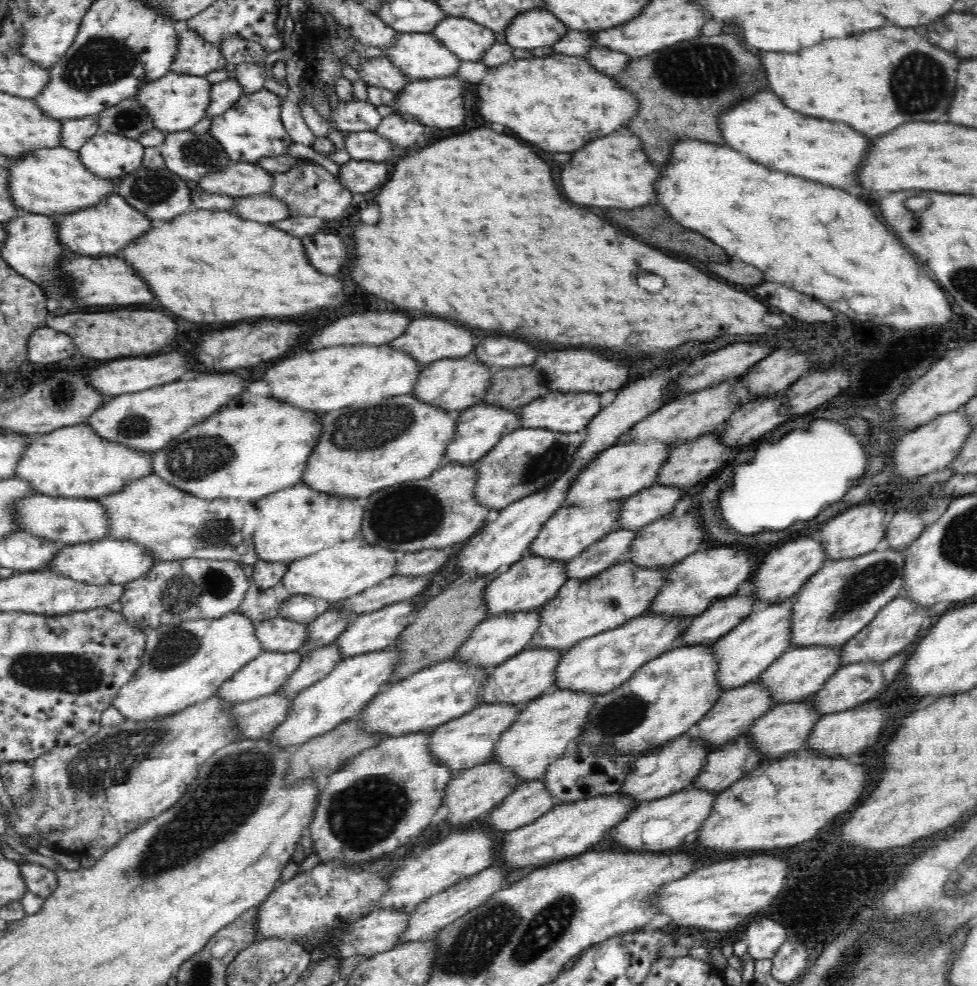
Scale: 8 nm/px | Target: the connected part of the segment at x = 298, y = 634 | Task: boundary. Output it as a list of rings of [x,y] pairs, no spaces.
[[[280,616],[268,618],[254,628],[254,640],[267,653],[294,653],[306,640],[306,625]]]

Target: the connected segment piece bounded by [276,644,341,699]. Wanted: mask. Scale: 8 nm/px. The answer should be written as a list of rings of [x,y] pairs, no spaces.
[[[332,644],[313,650],[310,654],[301,658],[298,666],[296,666],[296,670],[276,690],[276,694],[280,694],[284,698],[293,699],[300,692],[307,690],[316,682],[326,678],[326,675],[330,674],[330,671],[340,661],[338,649],[334,649]]]

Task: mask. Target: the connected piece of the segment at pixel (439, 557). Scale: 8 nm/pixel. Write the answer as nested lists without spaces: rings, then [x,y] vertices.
[[[441,550],[404,553],[394,564],[392,576],[428,577],[446,563],[446,553]]]

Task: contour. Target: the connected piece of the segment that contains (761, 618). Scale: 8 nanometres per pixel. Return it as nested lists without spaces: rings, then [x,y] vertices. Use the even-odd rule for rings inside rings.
[[[794,597],[787,598],[780,605],[756,608],[726,634],[722,634],[710,645],[710,658],[714,661],[716,686],[723,692],[738,690],[758,680],[774,659],[787,649],[787,618]]]

